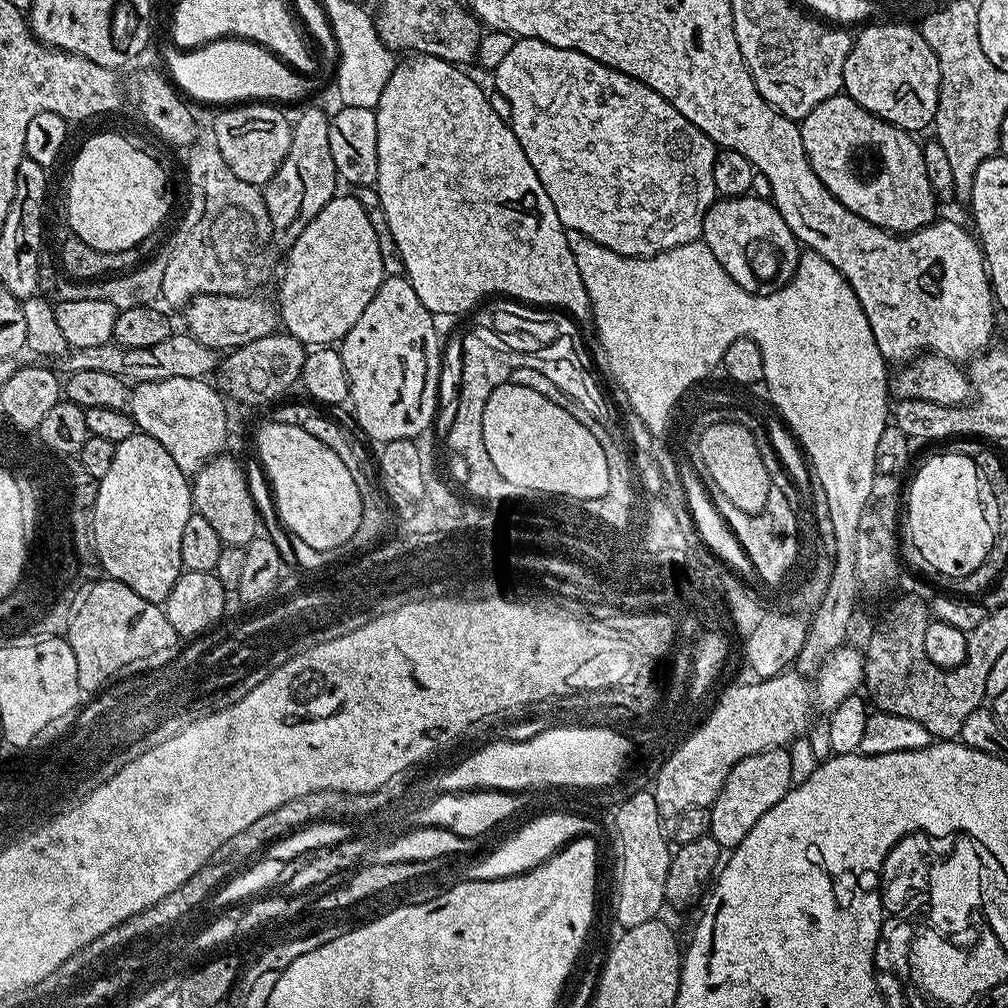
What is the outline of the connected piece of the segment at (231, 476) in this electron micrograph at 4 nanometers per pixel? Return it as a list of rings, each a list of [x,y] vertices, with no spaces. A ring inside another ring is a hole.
[[[221,454],[202,465],[191,477],[192,507],[195,515],[206,518],[218,533],[218,538],[230,548],[244,548],[258,536],[256,527],[260,516],[256,513],[256,500],[248,485],[248,476],[240,469],[240,464],[229,454]]]

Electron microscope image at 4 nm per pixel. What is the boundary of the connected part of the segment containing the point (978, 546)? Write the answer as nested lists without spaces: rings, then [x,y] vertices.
[[[944,452],[941,456],[930,457],[929,460],[917,470],[916,477],[913,478],[912,485],[908,488],[908,532],[912,535],[912,544],[918,551],[920,551],[921,558],[924,559],[934,571],[941,572],[944,576],[959,578],[966,574],[970,574],[974,570],[978,570],[978,566],[982,566],[986,554],[990,554],[990,546],[992,545],[992,527],[988,521],[988,514],[984,511],[980,476],[976,472],[976,461],[971,455],[963,456],[960,452]]]

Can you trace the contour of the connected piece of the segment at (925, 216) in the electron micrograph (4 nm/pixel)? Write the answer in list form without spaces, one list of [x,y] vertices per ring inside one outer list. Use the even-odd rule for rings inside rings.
[[[846,94],[832,96],[822,102],[817,108],[810,110],[810,114],[805,120],[799,121],[799,125],[800,137],[814,174],[822,178],[826,190],[830,190],[830,194],[834,194],[834,198],[838,198],[838,202],[842,202],[846,210],[858,214],[858,218],[866,218],[866,222],[874,226],[897,234],[917,232],[937,219],[938,201],[932,193],[930,180],[926,178],[921,145],[915,144],[912,141],[915,139],[903,128],[895,128],[885,120],[879,120]]]

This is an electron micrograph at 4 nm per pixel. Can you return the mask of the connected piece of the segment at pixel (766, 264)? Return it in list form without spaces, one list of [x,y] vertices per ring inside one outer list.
[[[751,194],[716,199],[704,215],[702,239],[706,246],[710,246],[714,258],[718,258],[722,270],[726,270],[726,274],[730,274],[730,278],[734,278],[734,282],[738,282],[742,290],[752,292],[755,296],[769,296],[779,288],[785,288],[792,281],[802,255],[796,235],[790,230],[790,226],[786,226],[782,214],[778,214],[771,199]]]

